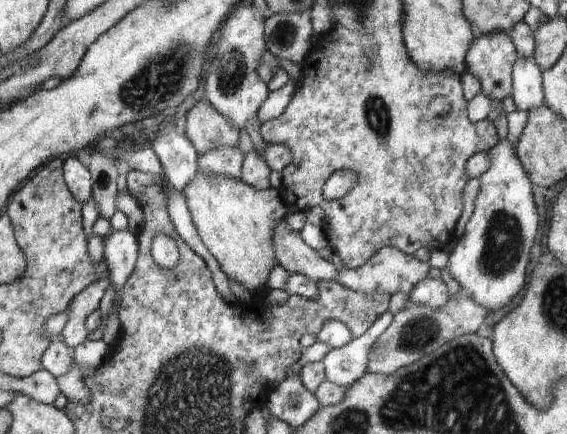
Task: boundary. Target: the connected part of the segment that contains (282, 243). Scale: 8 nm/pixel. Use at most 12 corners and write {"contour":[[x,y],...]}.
{"contour":[[274,229],[274,255],[288,273],[316,283],[337,281],[334,264],[324,260],[288,229]]}

